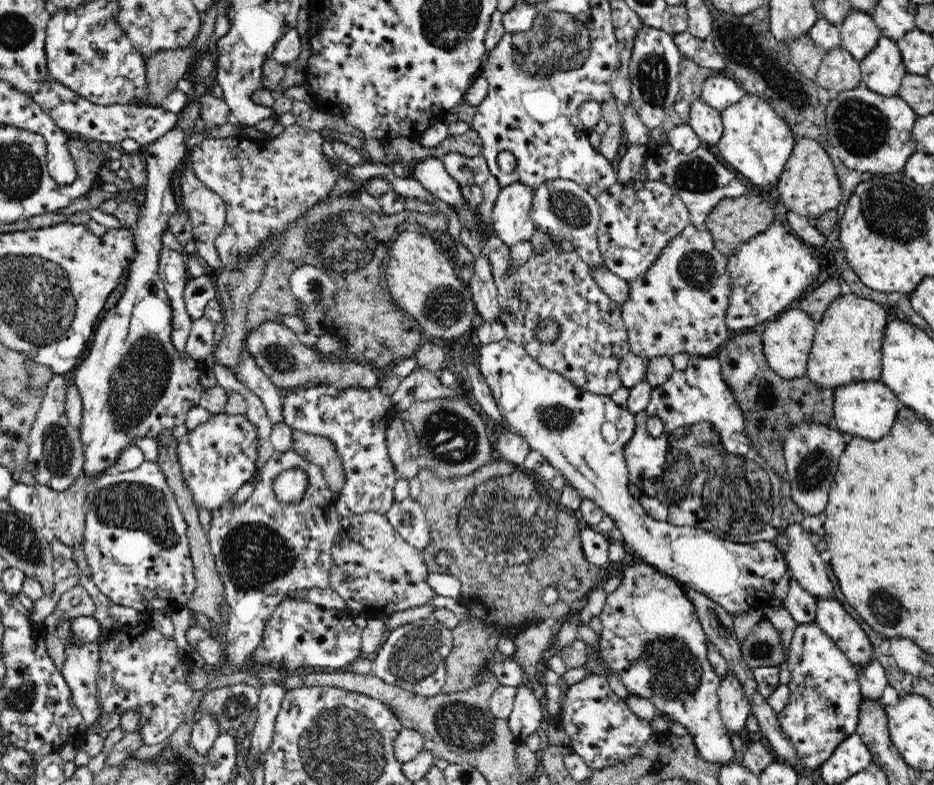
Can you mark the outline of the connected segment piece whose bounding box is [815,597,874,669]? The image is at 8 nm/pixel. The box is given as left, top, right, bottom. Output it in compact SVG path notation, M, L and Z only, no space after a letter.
M816 598L815 621L857 669L874 657L866 632L836 598Z

